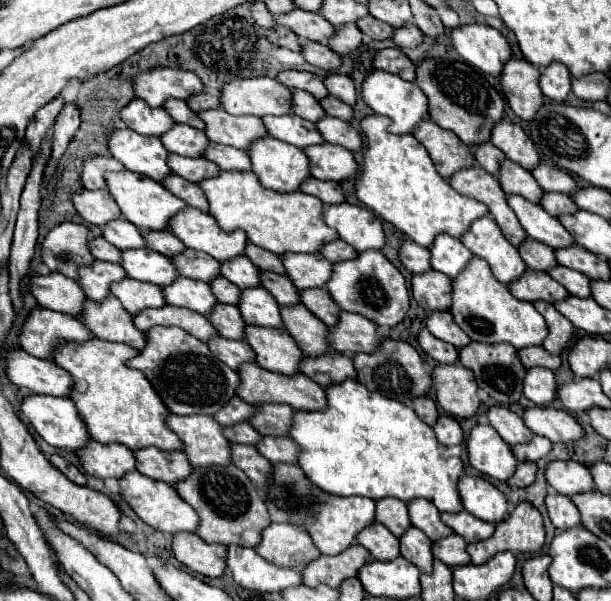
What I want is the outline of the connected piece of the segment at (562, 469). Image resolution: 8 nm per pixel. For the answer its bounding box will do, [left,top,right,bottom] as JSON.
[547,461,595,495]

